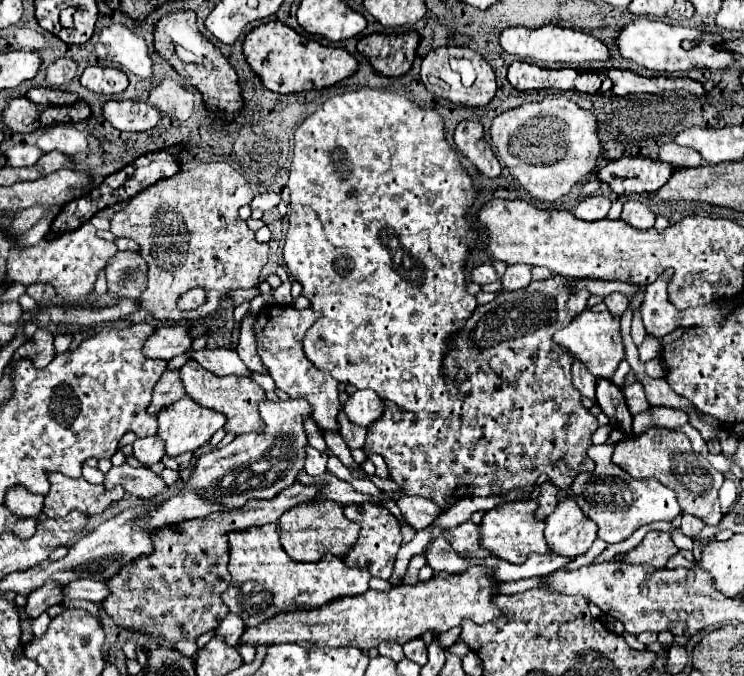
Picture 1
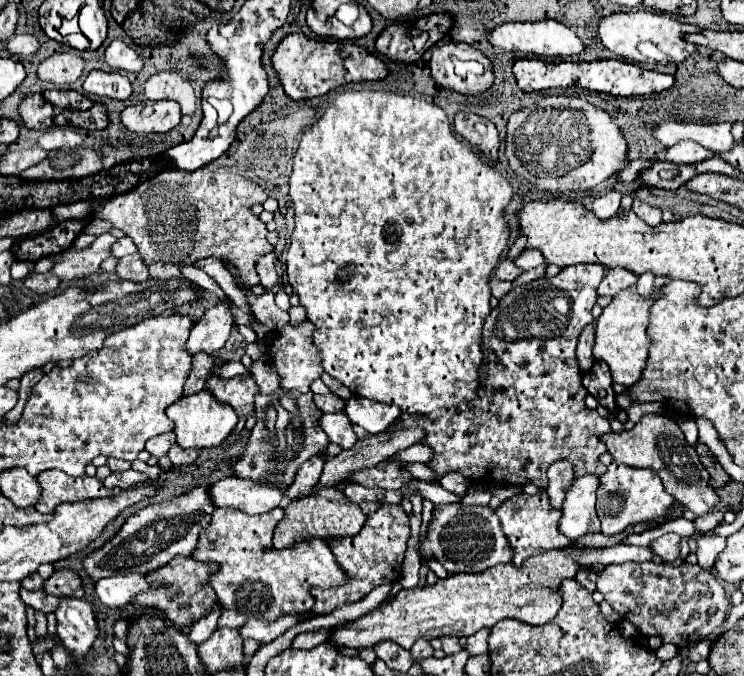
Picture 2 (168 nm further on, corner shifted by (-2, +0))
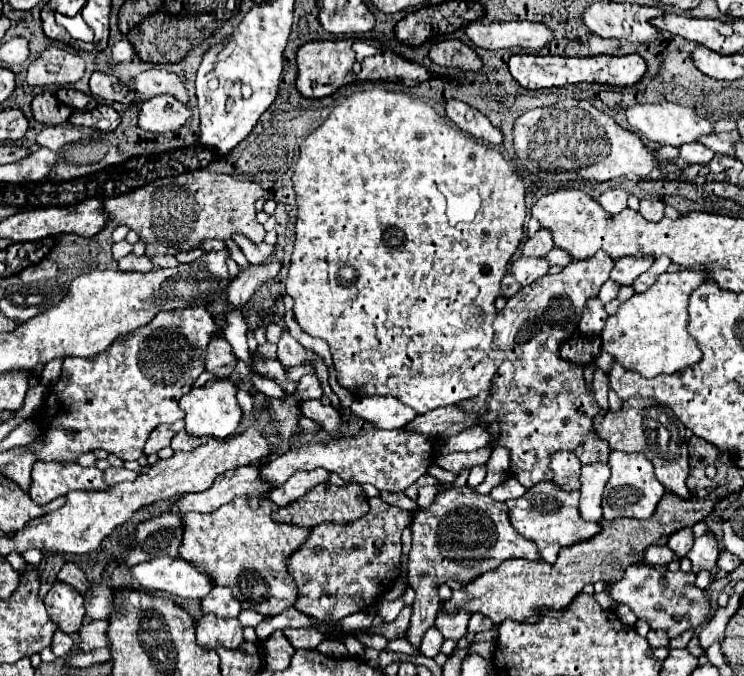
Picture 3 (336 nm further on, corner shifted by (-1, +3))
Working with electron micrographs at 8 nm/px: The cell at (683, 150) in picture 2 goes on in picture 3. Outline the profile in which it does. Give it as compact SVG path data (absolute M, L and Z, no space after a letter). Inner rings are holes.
M686 143L680 147L680 157L694 165L694 163L708 163L712 157L714 157L714 151L710 151L708 147L704 147L702 143Z

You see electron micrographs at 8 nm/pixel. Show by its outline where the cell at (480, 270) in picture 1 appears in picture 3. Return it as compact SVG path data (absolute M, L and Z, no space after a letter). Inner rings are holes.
M520 257L512 263L512 275L522 287L532 285L538 277L544 277L548 269L550 263L546 257Z

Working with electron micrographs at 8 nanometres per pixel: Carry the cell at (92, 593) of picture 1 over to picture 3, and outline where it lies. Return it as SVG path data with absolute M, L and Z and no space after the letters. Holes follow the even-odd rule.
M156 557L134 565L130 573L146 591L164 591L188 599L204 599L216 587L208 573L180 557Z

